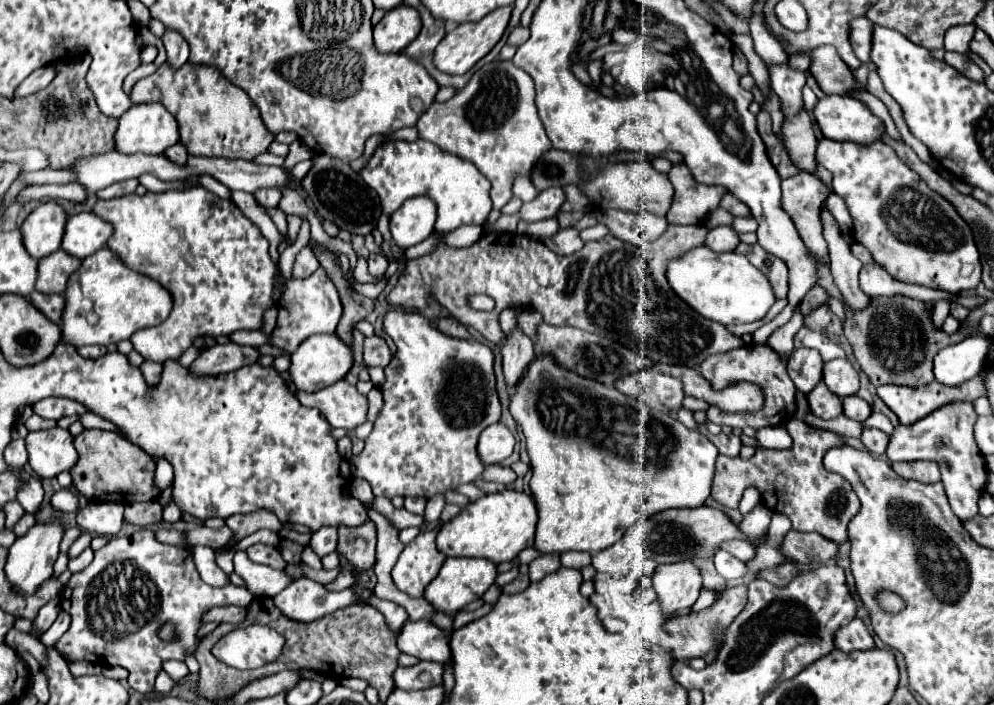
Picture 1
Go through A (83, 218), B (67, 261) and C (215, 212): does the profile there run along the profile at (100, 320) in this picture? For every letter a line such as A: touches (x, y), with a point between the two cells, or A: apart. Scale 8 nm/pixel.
A: touches (94, 252)
B: touches (69, 275)
C: touches (150, 279)

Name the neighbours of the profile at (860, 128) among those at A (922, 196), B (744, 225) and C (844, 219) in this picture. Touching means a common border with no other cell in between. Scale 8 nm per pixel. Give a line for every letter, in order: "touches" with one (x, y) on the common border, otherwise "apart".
A: touches (850, 141)
B: apart
C: apart

